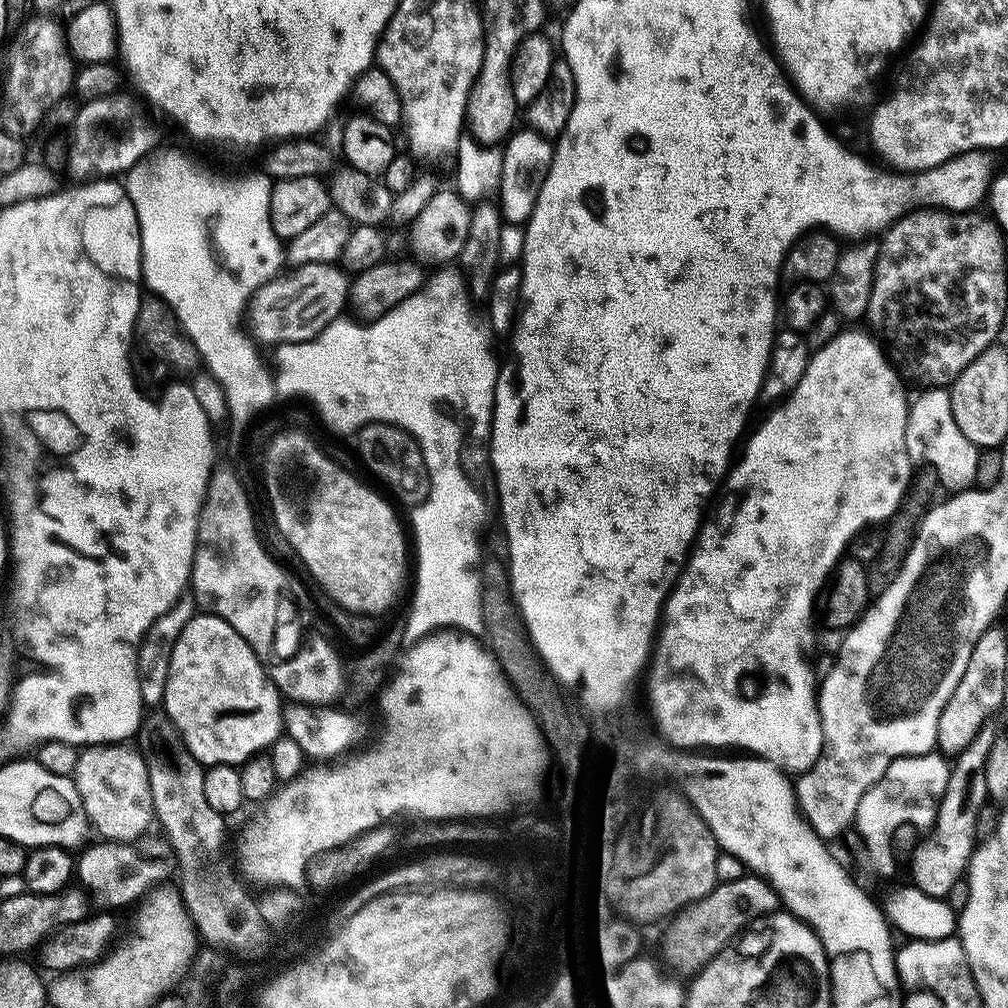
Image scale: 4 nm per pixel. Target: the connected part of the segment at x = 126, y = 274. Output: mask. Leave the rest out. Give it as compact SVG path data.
M127 187L120 191L120 200L92 200L88 204L88 212L80 216L80 252L100 268L100 276L108 276L108 280L132 280L132 284L142 284L142 269L140 266L140 227L138 214L134 210L134 202L130 202Z

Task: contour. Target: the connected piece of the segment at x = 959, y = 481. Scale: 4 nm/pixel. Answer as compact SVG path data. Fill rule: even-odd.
M947 387L929 388L919 393L920 397L906 408L906 446L923 463L937 471L939 483L948 490L967 490L975 485L975 471L981 449L976 447L962 430L958 430L958 422L954 422L952 398Z

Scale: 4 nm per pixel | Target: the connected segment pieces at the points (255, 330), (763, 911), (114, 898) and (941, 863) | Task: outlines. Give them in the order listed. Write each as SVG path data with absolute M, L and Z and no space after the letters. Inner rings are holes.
M335 263L297 264L288 271L292 272L285 271L265 282L248 302L246 328L261 345L306 342L326 330L330 322L341 319L348 303L350 280L343 267Z
M755 874L744 875L748 876L728 880L725 884L724 881L717 883L710 894L676 913L664 932L665 965L668 963L674 971L681 972L685 978L691 978L701 968L705 968L719 952L729 947L749 925L771 916L781 907L780 897L767 880Z
M118 840L96 843L100 844L89 843L79 853L81 856L78 856L74 864L74 872L78 880L80 876L79 883L88 889L96 900L98 898L102 903L113 904L116 908L122 907L123 904L135 905L150 889L167 881L164 879L168 876L169 853L163 843L144 844L145 842Z
M995 723L984 724L970 746L959 753L951 765L951 776L947 780L946 790L940 799L935 822L910 856L912 860L911 883L931 897L943 899L957 882L965 875L969 859L978 842L976 834L977 812L989 799L986 790L986 757L990 754L998 735Z

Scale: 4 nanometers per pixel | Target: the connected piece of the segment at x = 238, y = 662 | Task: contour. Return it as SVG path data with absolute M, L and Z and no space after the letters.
M211 614L192 616L182 634L178 634L174 654L170 654L170 674L166 678L162 710L174 722L190 754L194 754L196 761L205 766L243 764L245 760L271 748L281 736L284 726L282 697L275 682L269 678L264 663L254 654L246 638L230 626L230 622Z

